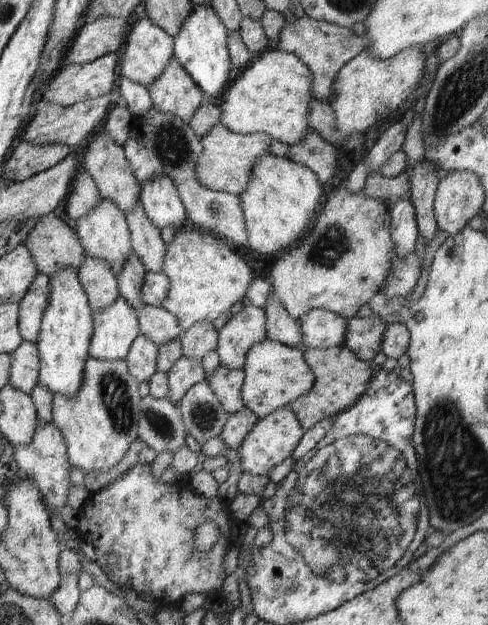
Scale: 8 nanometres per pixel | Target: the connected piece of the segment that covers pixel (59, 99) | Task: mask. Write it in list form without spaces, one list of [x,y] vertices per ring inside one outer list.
[[[109,53],[90,63],[59,69],[45,85],[42,99],[65,108],[109,94],[115,85],[117,61],[117,53]]]

